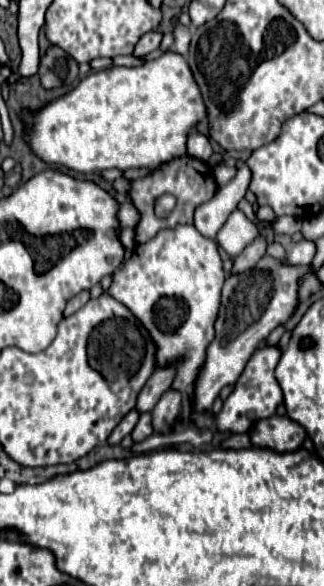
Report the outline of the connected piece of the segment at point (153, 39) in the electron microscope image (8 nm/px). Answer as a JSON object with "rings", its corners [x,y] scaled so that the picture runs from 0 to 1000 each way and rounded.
{"rings":[[[463,51],[463,55],[451,55],[438,65],[432,65],[432,72],[420,75],[420,85],[414,85],[414,96],[451,96],[457,89],[469,89],[469,85],[481,85],[488,78],[494,78],[494,68],[500,68],[500,55],[488,55],[488,51]]]}

